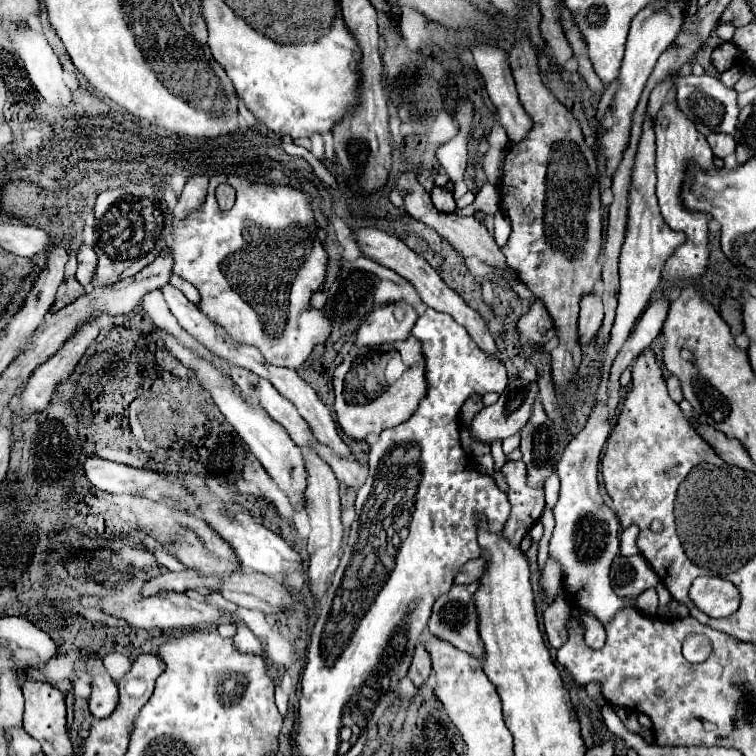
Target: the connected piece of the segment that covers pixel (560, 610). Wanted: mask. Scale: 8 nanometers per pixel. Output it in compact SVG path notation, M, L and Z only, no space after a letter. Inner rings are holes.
M555 599L549 609L543 613L543 625L545 625L545 635L549 639L549 645L553 649L561 649L567 639L567 619L571 619L571 607L565 599Z

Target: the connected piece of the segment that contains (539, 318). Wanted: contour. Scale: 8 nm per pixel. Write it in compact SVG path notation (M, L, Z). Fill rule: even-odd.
M535 299L529 313L525 313L519 323L517 323L517 331L521 335L525 335L527 339L531 339L533 343L547 343L555 337L555 327L553 327L553 319L547 313L545 305L541 299Z

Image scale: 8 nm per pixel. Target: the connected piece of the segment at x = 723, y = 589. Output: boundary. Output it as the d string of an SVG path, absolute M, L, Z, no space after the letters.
M699 577L689 591L693 603L711 617L727 617L739 609L739 589L721 577Z

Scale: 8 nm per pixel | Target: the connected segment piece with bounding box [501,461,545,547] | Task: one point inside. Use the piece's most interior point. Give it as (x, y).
(527, 502)

